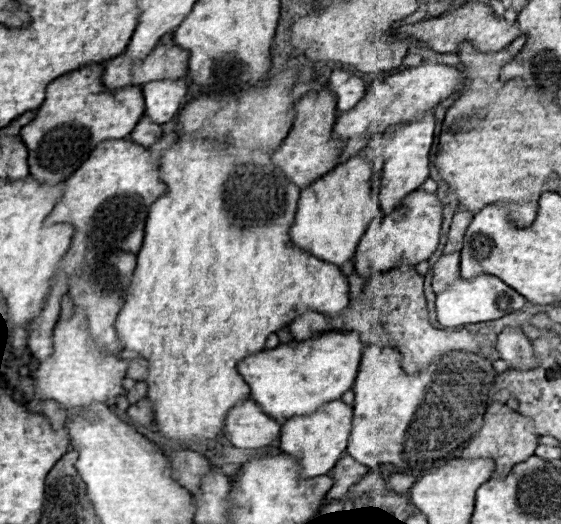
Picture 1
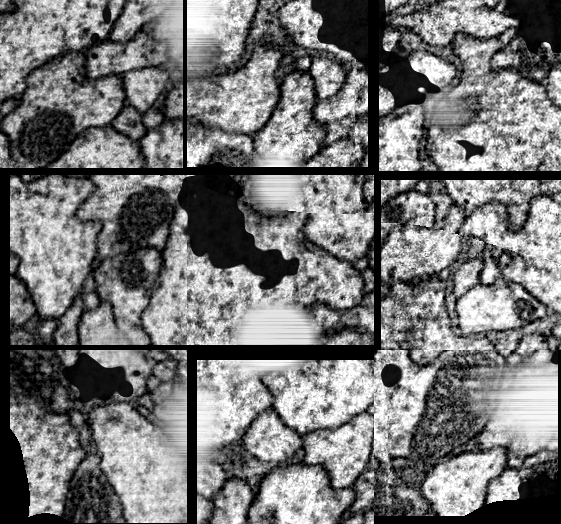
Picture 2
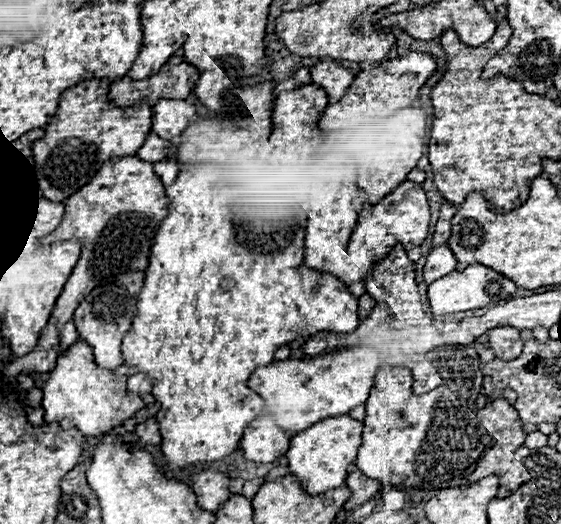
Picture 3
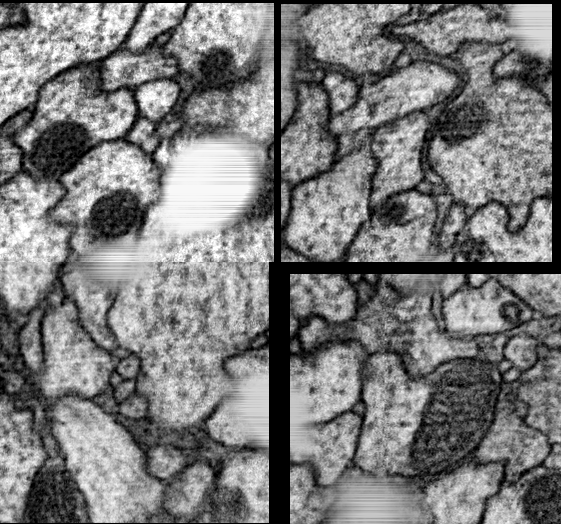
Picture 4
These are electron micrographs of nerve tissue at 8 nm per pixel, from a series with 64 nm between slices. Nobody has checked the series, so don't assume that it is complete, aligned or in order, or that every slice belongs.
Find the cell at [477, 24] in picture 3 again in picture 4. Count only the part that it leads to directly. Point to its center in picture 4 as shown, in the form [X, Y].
[444, 34]

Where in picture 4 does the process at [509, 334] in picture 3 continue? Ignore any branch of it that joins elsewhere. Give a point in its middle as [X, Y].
[523, 349]

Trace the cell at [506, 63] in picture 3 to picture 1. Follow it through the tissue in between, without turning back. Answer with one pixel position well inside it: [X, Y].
[544, 63]

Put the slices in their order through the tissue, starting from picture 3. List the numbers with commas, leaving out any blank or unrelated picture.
3, 1, 2, 4

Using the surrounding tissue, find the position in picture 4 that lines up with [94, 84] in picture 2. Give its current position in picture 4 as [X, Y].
[106, 97]

